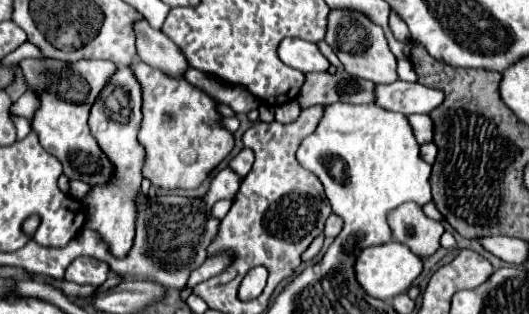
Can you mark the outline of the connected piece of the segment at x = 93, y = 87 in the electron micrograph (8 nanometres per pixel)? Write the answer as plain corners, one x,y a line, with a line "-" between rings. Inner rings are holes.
22,59
20,69
40,97
40,107
32,119
32,129
40,137
40,145
60,159
68,179
80,179
88,185
106,185
114,177
114,165
106,159
104,151
88,129
88,113
100,91
108,85
116,65
112,61
76,61
60,63
54,59

